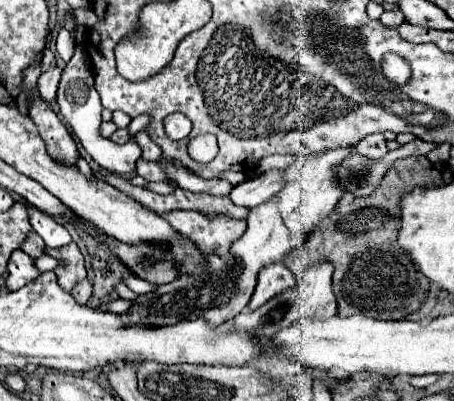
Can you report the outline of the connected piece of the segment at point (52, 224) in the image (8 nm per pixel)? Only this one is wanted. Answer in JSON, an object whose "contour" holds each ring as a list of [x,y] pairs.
{"contour":[[[28,208],[30,212],[30,222],[34,226],[34,230],[40,234],[40,238],[46,242],[48,248],[58,248],[58,246],[66,246],[72,242],[70,232],[58,224],[56,220],[52,220],[50,216],[44,216],[42,212],[38,212],[36,208]]]}

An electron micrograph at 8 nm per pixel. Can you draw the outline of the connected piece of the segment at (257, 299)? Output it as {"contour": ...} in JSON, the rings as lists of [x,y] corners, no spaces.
{"contour":[[[274,262],[270,266],[264,266],[258,274],[258,284],[254,290],[254,296],[248,304],[248,312],[256,310],[258,306],[262,306],[264,302],[268,302],[274,294],[280,294],[288,288],[292,288],[296,284],[292,270],[286,266],[286,262]]]}

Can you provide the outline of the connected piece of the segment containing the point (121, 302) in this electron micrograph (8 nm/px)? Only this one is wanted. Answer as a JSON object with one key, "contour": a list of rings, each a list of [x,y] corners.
{"contour":[[[118,298],[118,300],[112,300],[112,302],[108,302],[108,304],[101,304],[99,308],[102,308],[102,310],[110,310],[110,312],[121,314],[126,313],[132,305],[132,301]]]}

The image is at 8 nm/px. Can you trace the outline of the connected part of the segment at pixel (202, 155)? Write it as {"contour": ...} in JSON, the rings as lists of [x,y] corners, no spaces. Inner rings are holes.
{"contour":[[[213,134],[197,136],[190,140],[188,152],[197,162],[210,163],[218,153],[217,139]]]}

